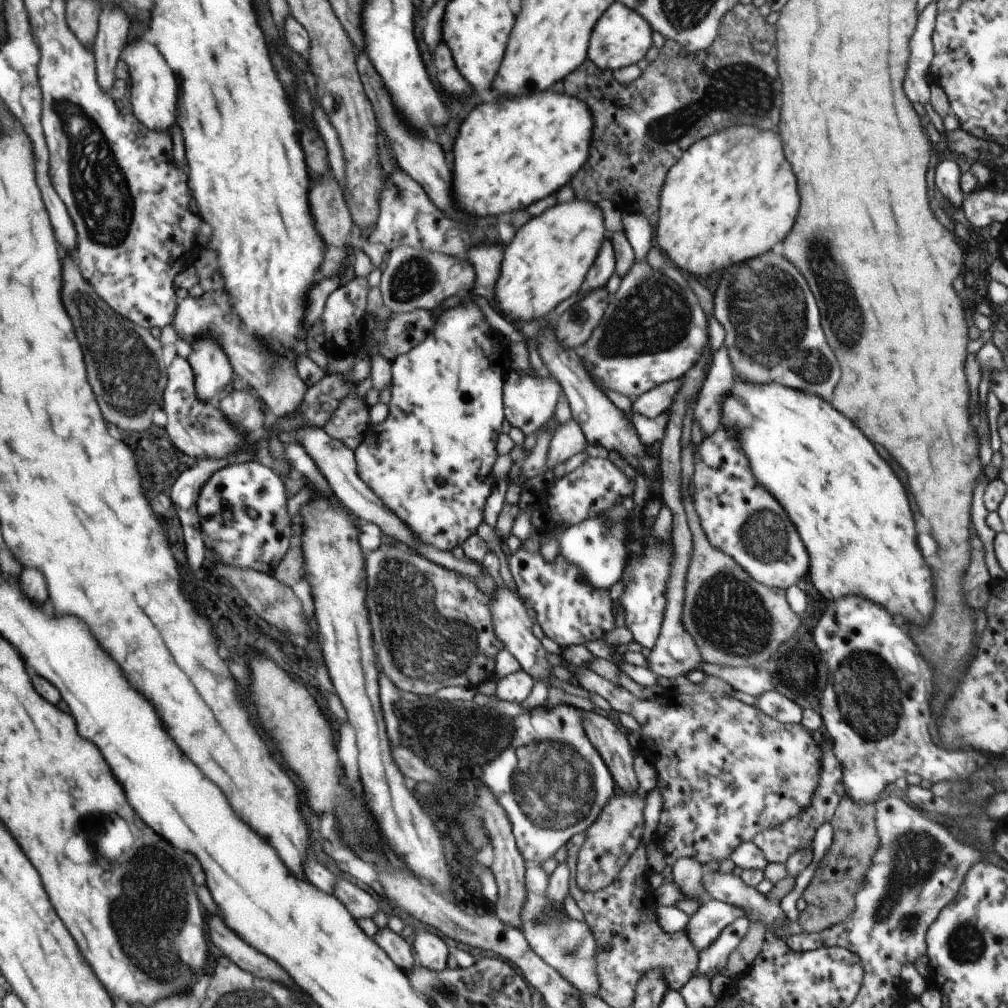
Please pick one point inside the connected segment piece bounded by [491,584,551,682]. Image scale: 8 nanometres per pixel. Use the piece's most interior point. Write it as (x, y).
(512, 626)

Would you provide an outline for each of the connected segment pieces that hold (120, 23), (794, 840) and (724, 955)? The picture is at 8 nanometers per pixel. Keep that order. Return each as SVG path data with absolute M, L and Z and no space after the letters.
M103 10L101 28L95 44L99 86L111 93L116 81L115 66L122 59L123 48L131 30L131 20L123 10Z
M831 739L825 740L821 746L819 745L819 752L823 754L821 762L822 768L819 773L819 786L815 790L814 797L811 798L811 804L807 806L807 810L801 810L797 816L787 818L785 822L781 822L775 828L767 828L755 834L750 840L765 856L767 863L785 863L787 858L795 852L795 850L803 850L803 848L812 848L813 836L817 832L817 828L821 824L827 823L834 817L835 809L838 808L839 801L846 796L845 788L843 788L843 772L842 764L838 761L838 757L834 754L833 743Z
M742 918L725 926L710 946L698 952L698 967L695 975L705 974L710 980L716 973L721 972L726 966L729 954L747 933L749 924L746 918Z

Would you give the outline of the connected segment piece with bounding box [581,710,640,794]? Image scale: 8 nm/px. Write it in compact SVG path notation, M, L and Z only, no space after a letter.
M581 711L583 730L587 740L606 763L614 782L625 794L640 792L633 768L633 751L627 742L626 734L619 732L615 724L594 712Z

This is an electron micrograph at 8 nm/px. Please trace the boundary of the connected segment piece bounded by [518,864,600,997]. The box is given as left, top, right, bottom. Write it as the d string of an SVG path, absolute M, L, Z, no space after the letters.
M525 865L525 899L518 914L523 937L528 948L581 995L598 997L600 985L596 976L594 937L584 921L571 920L561 909L554 907L546 896L547 884L548 876L541 865Z

